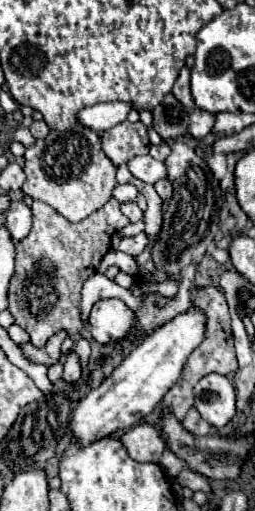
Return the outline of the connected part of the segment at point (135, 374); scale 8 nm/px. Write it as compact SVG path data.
M195 307L187 313L177 315L173 321L165 323L149 337L145 337L123 359L123 363L115 367L107 379L103 379L99 387L91 389L77 403L69 419L69 431L73 435L73 441L77 441L81 447L87 447L93 441L99 441L115 433L123 433L131 429L135 423L141 423L141 419L161 403L163 395L179 379L185 359L201 343L203 337L205 315L201 315L201 311L197 311Z

